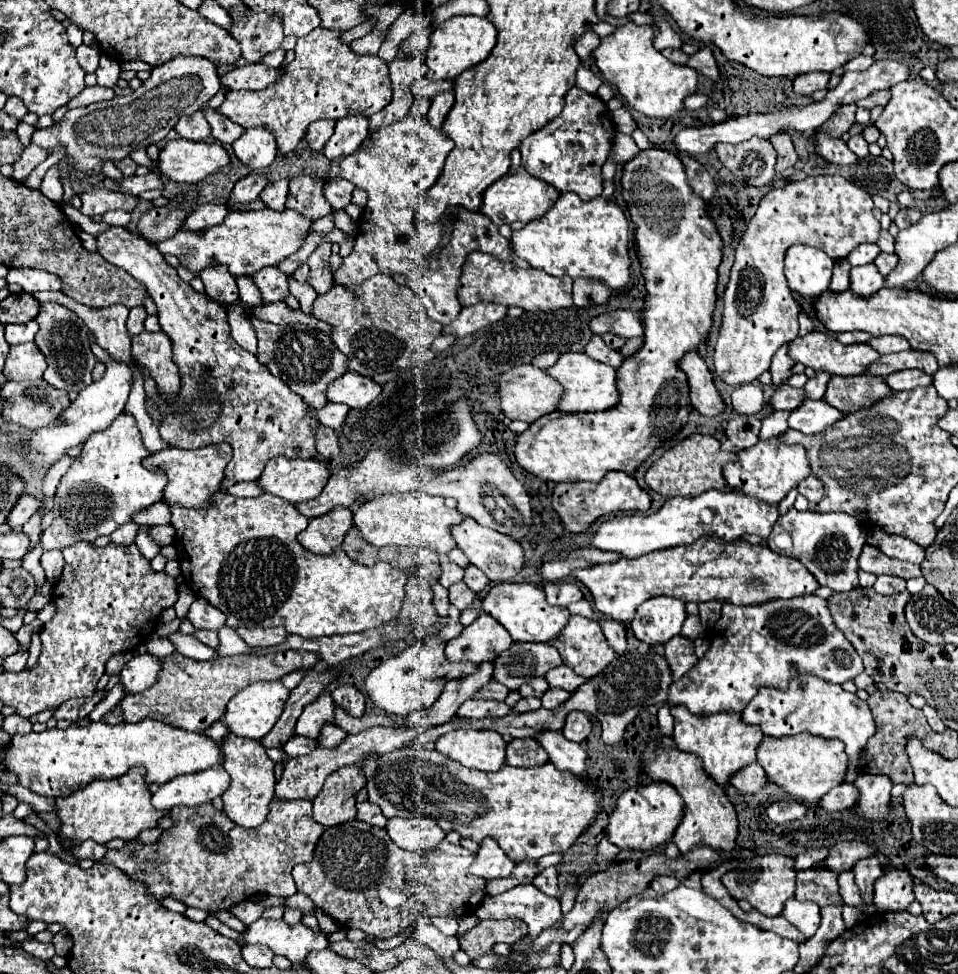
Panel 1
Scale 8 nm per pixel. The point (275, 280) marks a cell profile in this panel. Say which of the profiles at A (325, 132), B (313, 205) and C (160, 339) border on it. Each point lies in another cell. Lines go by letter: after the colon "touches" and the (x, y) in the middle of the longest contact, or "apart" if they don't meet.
A: apart
B: apart
C: apart

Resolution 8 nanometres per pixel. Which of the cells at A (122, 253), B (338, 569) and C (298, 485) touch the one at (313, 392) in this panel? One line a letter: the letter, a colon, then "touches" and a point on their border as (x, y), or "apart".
A: touches (282, 381)
B: apart
C: apart

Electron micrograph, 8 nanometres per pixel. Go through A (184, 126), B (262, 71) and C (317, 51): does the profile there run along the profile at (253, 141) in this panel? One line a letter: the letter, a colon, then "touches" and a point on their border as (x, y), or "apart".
A: apart
B: apart
C: touches (273, 137)

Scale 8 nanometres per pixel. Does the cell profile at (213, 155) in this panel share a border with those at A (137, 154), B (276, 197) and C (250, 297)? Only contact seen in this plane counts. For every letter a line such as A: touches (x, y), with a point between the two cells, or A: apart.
A: touches (158, 167)
B: apart
C: apart

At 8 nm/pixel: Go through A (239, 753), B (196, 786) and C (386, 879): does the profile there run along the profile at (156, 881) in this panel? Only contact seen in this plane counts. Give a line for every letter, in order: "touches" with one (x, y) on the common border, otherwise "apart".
A: touches (248, 827)
B: touches (189, 808)
C: touches (305, 862)

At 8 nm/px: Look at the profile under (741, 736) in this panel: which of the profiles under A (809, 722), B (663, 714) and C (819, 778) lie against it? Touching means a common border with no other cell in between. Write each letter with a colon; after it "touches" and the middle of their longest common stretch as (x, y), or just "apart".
A: touches (752, 724)
B: touches (673, 720)
C: touches (758, 747)

